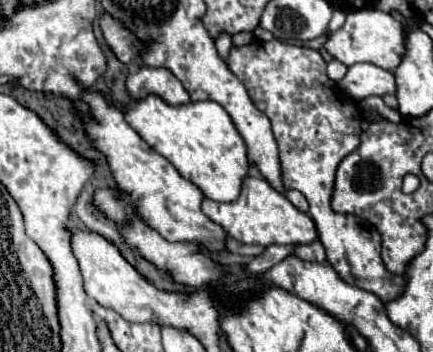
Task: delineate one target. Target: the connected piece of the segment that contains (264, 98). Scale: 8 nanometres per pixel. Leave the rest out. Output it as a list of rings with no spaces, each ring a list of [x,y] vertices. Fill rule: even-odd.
[[[254,40],[248,46],[232,48],[228,68],[246,86],[256,108],[270,118],[280,148],[282,184],[284,188],[300,190],[306,196],[310,204],[308,214],[312,216],[320,242],[326,248],[326,258],[334,264],[338,276],[342,276],[346,284],[374,292],[384,304],[402,296],[406,280],[404,276],[398,276],[396,280],[396,276],[382,264],[382,238],[378,230],[370,222],[364,224],[358,216],[336,214],[330,208],[336,168],[342,158],[360,144],[362,112],[358,104],[344,96],[328,78],[326,62],[320,52],[284,44],[280,40]]]

